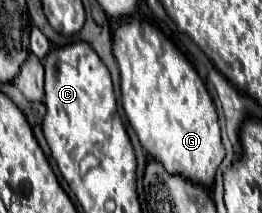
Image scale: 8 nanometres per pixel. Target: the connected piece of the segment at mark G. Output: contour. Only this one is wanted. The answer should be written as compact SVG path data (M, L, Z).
M124 21L114 31L114 57L122 77L122 105L142 147L156 161L162 161L170 175L182 175L192 183L212 187L216 169L224 159L222 135L214 101L196 69L176 51L168 49L168 39L154 27L138 21Z

